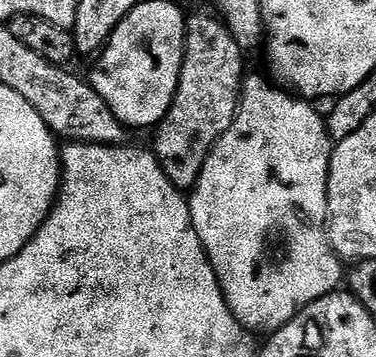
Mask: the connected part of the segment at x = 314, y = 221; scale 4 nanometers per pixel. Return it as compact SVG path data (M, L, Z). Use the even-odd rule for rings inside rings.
M246 77L241 83L241 101L237 103L237 119L223 132L223 136L217 139L207 160L203 164L203 172L199 180L193 185L188 195L189 211L195 232L199 232L199 240L209 257L211 268L221 285L223 296L227 300L230 312L239 320L239 324L250 332L262 330L265 336L285 326L303 308L315 304L323 296L334 293L337 286L343 282L343 262L333 251L333 245L329 243L329 231L327 229L327 184L329 183L329 161L333 155L333 146L328 130L325 128L325 118L317 115L316 105L310 104L300 96L294 96L284 88L278 88L268 77Z

